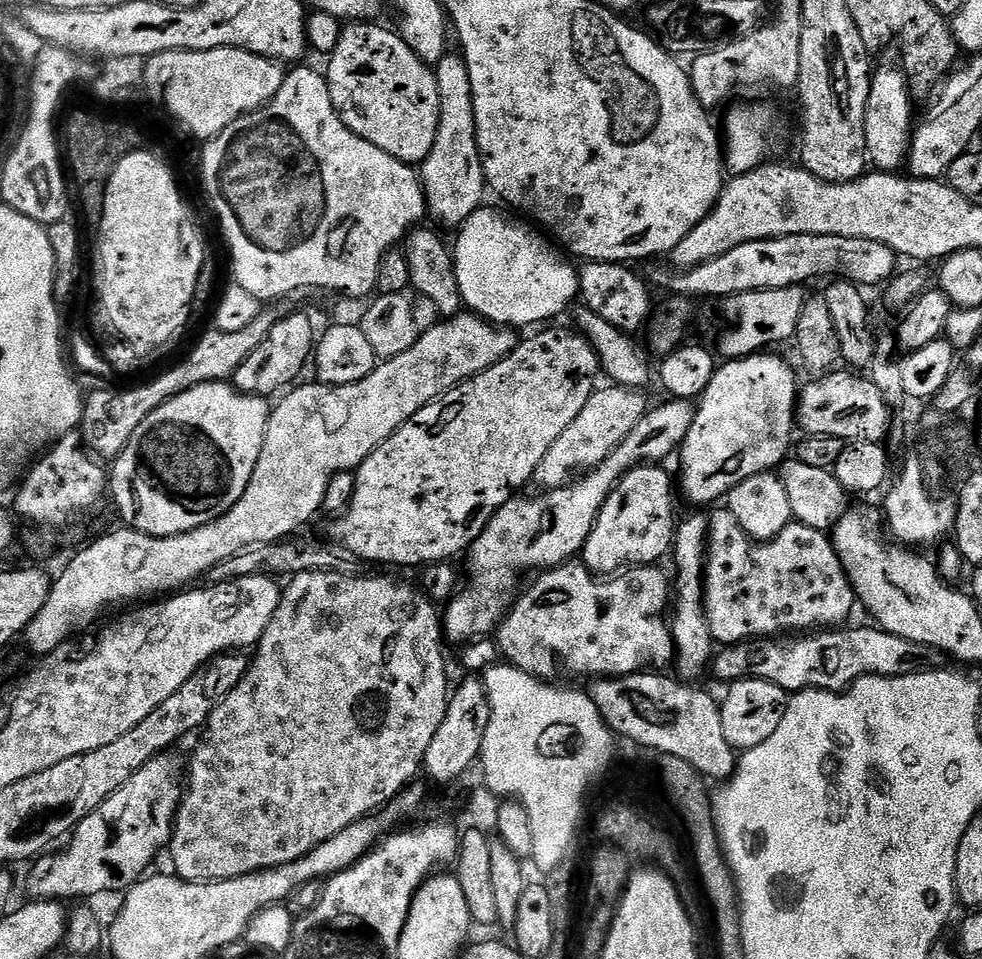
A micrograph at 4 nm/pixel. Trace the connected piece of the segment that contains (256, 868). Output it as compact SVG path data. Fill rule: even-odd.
M340 570L300 572L283 585L280 605L274 612L274 618L270 618L270 626L266 626L260 643L255 645L256 657L251 657L246 678L242 678L239 686L230 690L226 702L214 710L203 733L204 745L193 754L192 760L190 756L184 800L176 815L176 831L172 833L170 845L172 864L176 867L173 869L181 880L233 880L290 864L334 838L334 834L342 834L346 826L364 816L379 813L421 775L426 750L430 750L430 742L434 742L434 734L438 734L438 726L442 726L446 718L450 683L448 668L444 665L441 613L437 605L417 588L411 588L400 580L391 580L388 576L343 576Z

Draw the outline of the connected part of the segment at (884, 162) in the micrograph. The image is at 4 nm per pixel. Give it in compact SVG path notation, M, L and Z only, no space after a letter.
M877 67L873 71L870 98L866 102L866 152L869 161L881 172L895 173L905 167L914 131L912 103L907 79L899 67Z

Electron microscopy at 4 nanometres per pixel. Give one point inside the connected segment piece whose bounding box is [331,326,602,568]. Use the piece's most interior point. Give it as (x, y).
(425, 495)

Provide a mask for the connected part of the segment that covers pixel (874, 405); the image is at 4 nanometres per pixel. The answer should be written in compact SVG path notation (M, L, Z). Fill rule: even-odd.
M833 370L819 378L809 379L809 384L806 383L799 389L799 401L796 406L796 417L798 421L799 431L809 432L812 436L829 436L832 440L842 440L841 442L855 442L855 441L864 441L866 443L876 443L879 444L881 441L887 437L893 423L894 423L894 412L893 409L888 407L886 398L882 398L882 393L878 391L878 386L874 386L874 382L864 374L857 374L852 370L844 370L848 372L840 372L841 370Z

